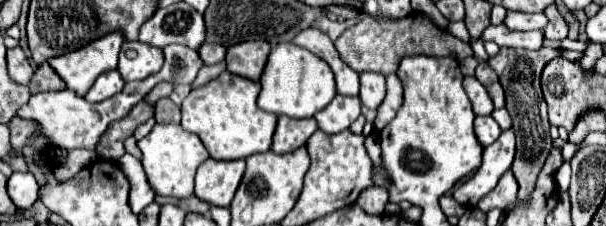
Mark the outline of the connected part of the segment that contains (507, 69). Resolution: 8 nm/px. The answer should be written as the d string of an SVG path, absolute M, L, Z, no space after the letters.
M500 48L500 54L490 58L490 68L498 74L500 84L506 94L506 110L512 116L514 132L516 132L516 158L512 164L512 172L520 184L518 190L518 204L524 204L534 190L536 178L550 154L552 138L550 138L550 124L546 114L544 96L540 90L540 72L552 60L560 56L554 48L540 48L540 50L514 50L514 48Z

